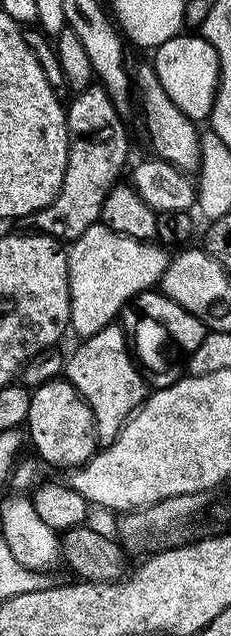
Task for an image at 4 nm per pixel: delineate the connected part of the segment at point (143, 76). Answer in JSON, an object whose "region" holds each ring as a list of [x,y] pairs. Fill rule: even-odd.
{"region":[[[145,62],[135,72],[135,100],[141,103],[141,116],[145,119],[145,132],[149,135],[149,144],[153,147],[152,155],[158,160],[165,160],[175,165],[184,173],[200,169],[200,140],[202,133],[198,125],[168,97],[152,63]]]}

